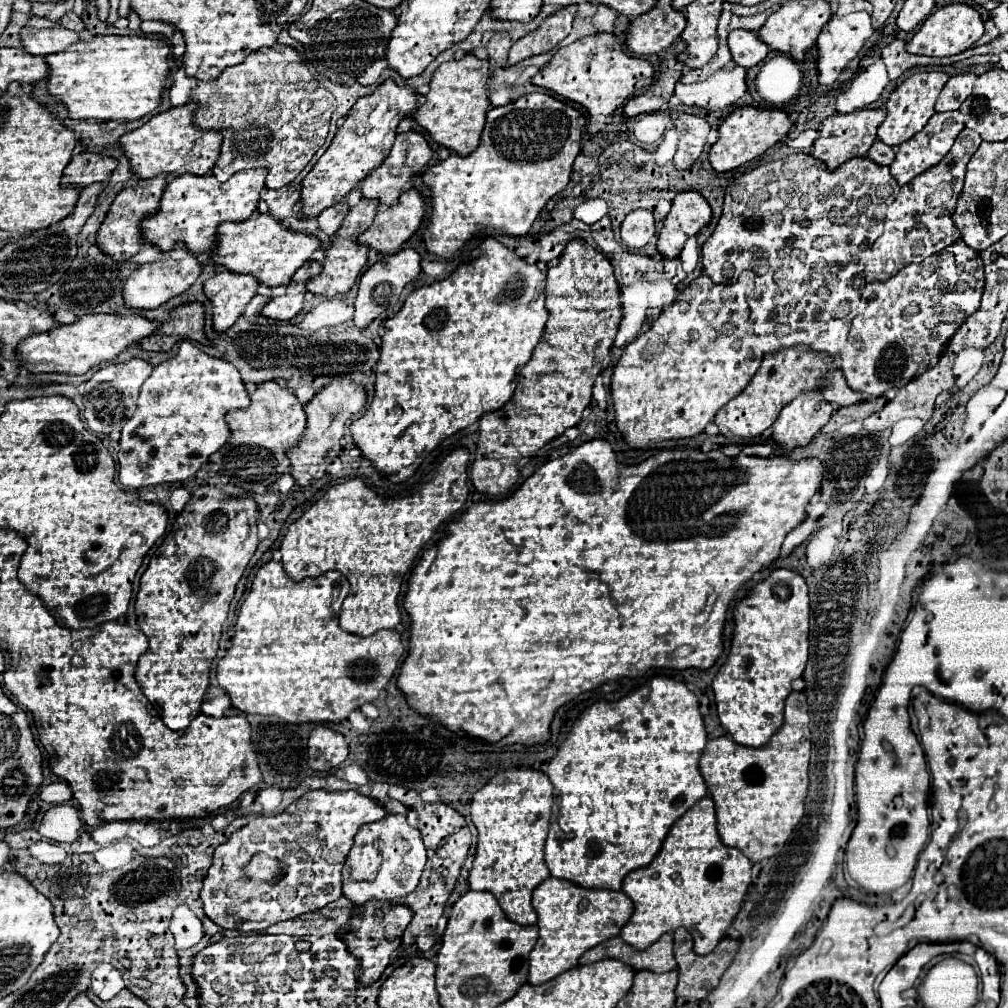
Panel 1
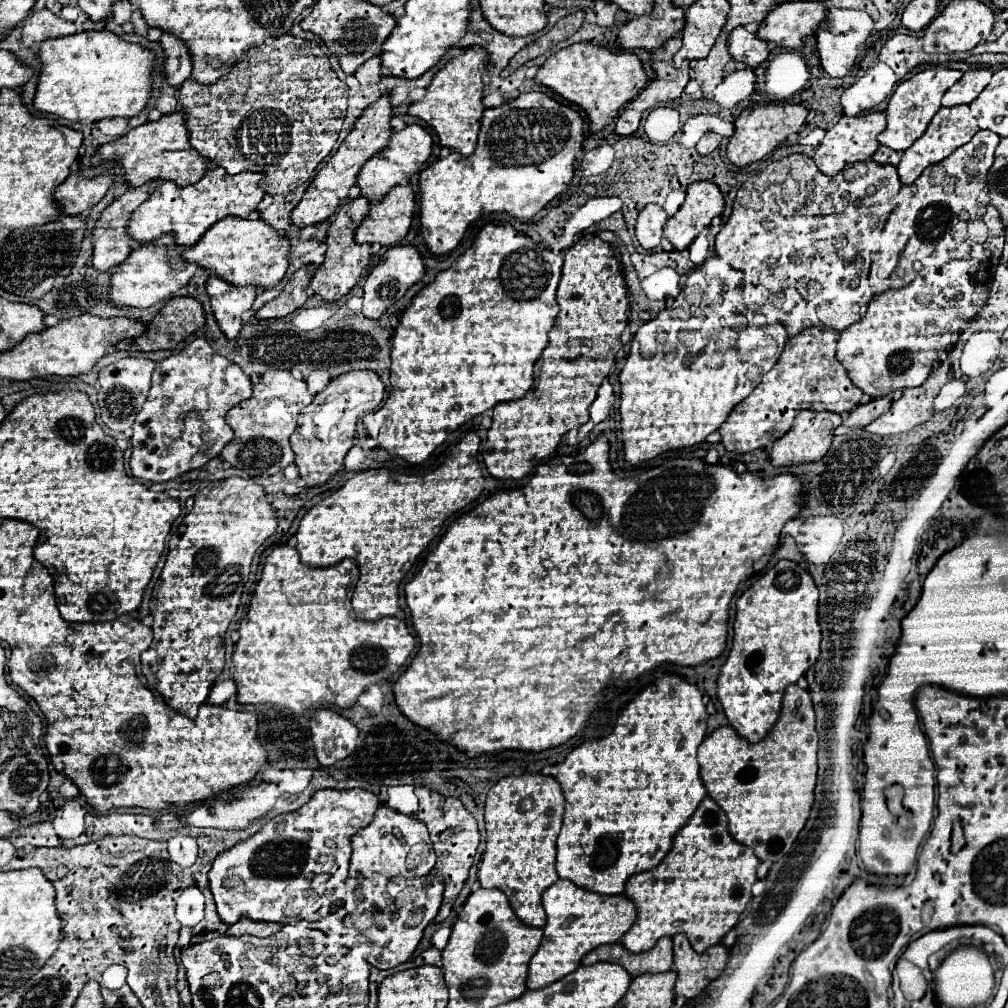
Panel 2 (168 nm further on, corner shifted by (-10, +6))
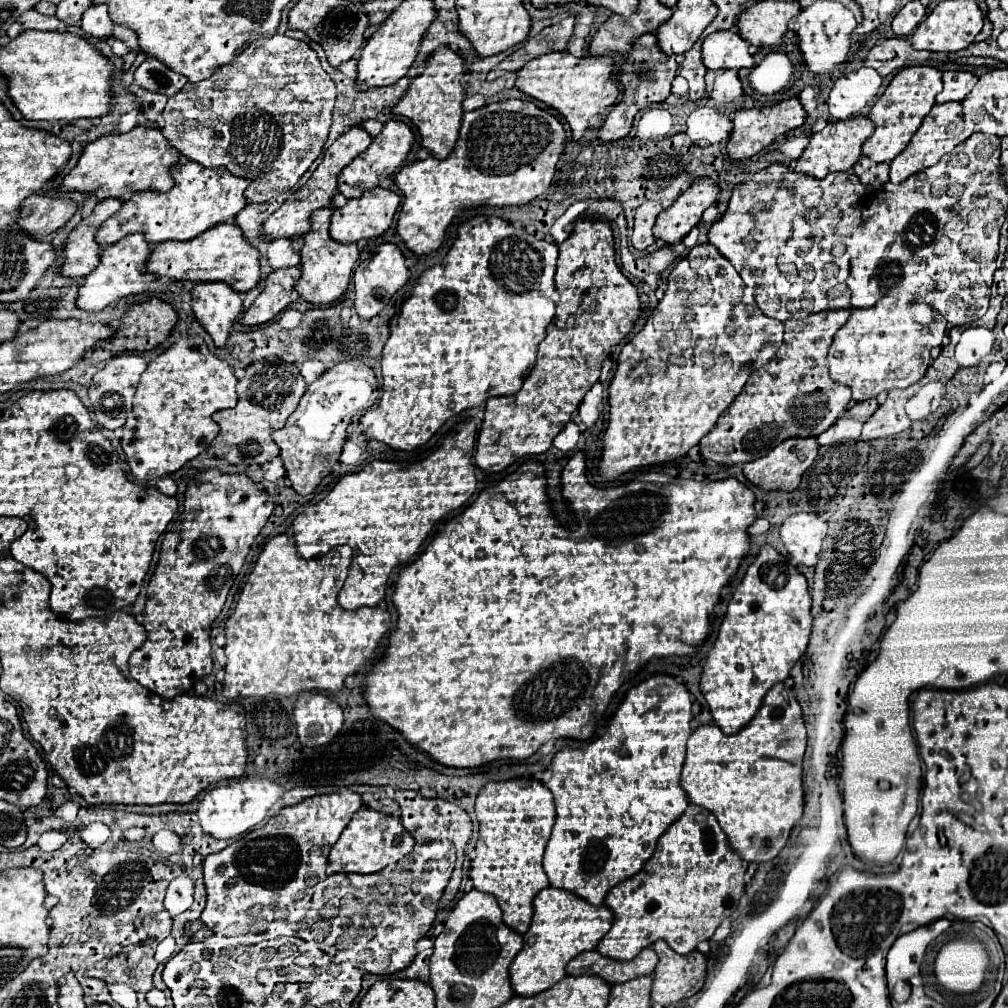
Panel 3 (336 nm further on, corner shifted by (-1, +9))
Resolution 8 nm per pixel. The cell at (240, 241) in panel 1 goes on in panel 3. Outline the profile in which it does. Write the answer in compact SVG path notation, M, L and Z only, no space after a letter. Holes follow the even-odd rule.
M220 224L202 232L194 240L186 242L162 242L156 244L146 270L156 278L172 278L176 282L226 282L234 292L248 292L256 288L260 280L258 250L248 244L242 230L236 224Z

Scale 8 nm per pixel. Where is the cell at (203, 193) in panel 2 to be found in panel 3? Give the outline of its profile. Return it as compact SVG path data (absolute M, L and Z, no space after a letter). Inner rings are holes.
M178 162L172 166L174 186L168 192L136 192L122 208L112 214L96 232L100 248L120 242L130 234L144 234L146 242L156 244L164 240L192 240L208 228L234 218L244 206L244 190L248 188L246 178L236 178L224 168L206 168L198 162Z

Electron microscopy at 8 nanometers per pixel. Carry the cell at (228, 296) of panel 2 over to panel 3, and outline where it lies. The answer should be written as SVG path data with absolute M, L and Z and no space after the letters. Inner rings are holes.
M200 282L200 284L194 284L194 290L192 290L192 310L196 320L202 324L202 328L212 336L214 344L224 346L230 336L232 324L242 314L242 298L238 292L230 290L230 286L224 282Z

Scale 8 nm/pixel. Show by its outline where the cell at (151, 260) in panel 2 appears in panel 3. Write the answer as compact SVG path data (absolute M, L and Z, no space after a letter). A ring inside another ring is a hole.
M132 234L132 236L116 242L114 246L106 246L100 254L100 264L96 266L96 270L82 280L82 284L78 288L76 306L80 310L96 312L96 310L104 310L112 302L118 302L120 298L146 292L150 288L150 284L156 280L152 274L144 272L150 252L152 252L152 246L144 240L142 234Z

